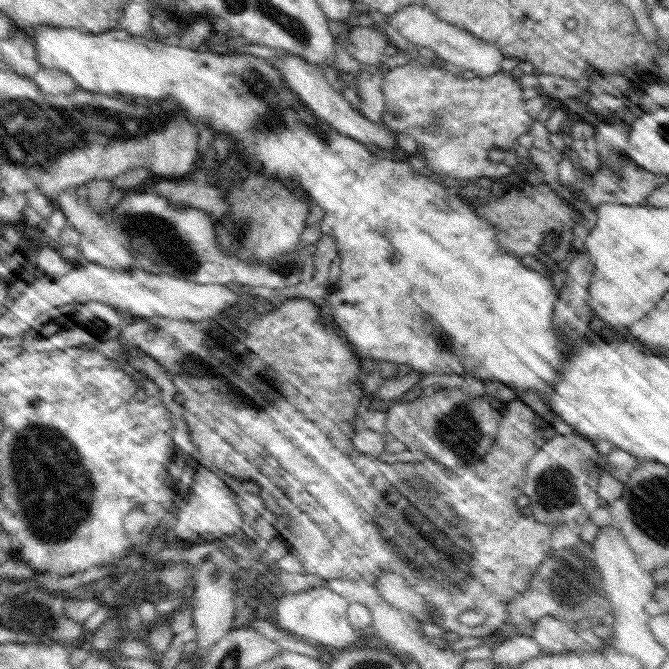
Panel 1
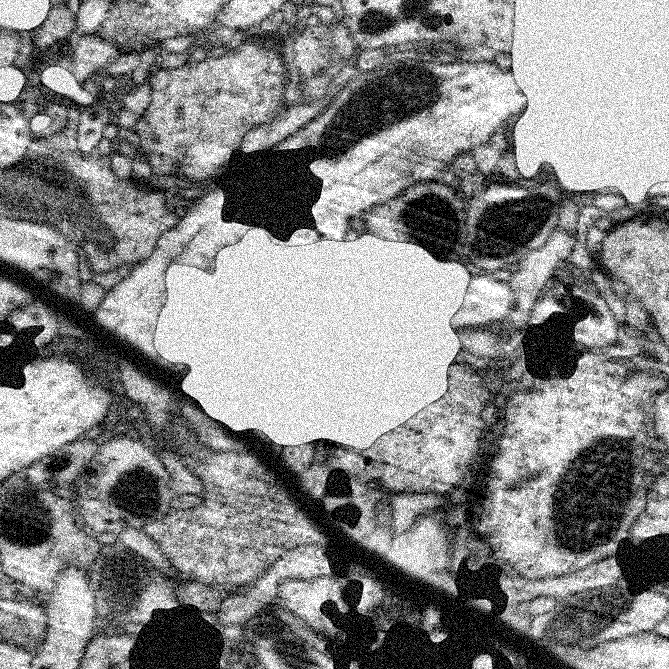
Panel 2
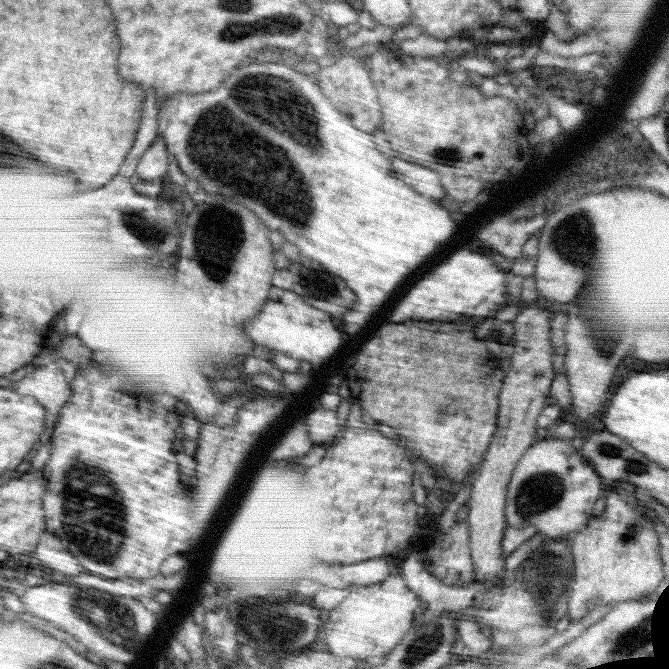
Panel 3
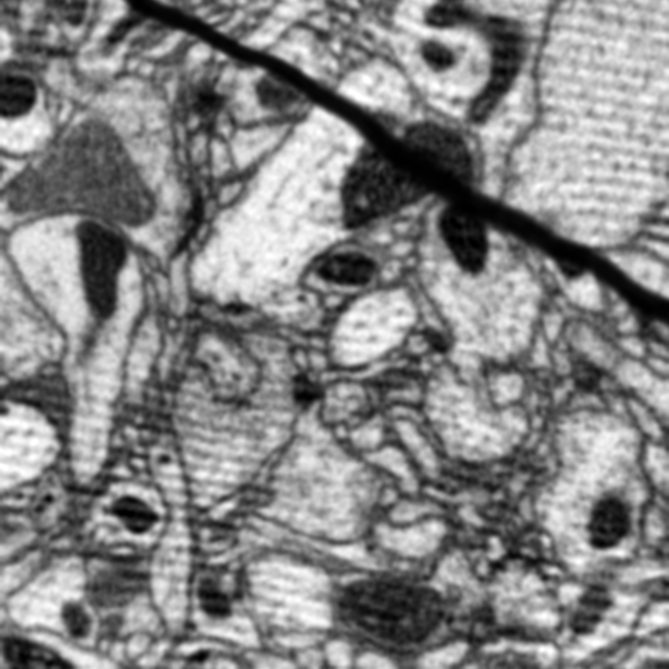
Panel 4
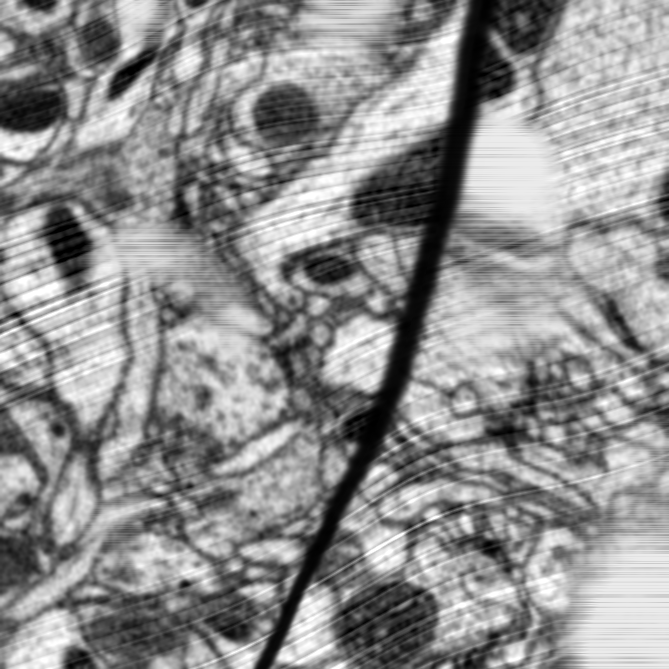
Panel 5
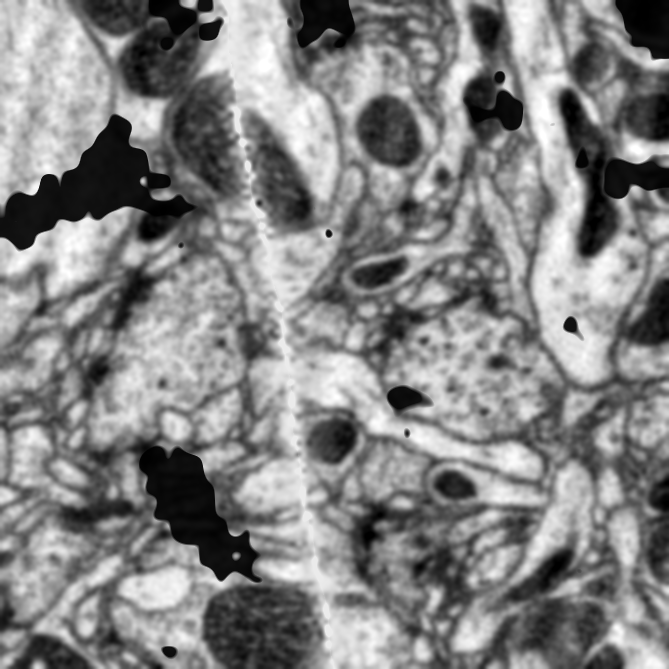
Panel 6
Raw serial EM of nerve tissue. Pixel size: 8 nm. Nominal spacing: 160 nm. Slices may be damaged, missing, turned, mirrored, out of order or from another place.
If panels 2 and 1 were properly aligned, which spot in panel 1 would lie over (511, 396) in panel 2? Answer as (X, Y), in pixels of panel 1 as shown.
(141, 385)

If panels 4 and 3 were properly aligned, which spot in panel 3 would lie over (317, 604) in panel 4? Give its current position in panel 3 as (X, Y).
(338, 635)

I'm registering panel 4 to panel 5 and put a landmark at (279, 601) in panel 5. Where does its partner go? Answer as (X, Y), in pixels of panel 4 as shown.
(237, 558)

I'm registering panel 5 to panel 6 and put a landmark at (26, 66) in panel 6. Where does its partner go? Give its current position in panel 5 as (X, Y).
(625, 67)

